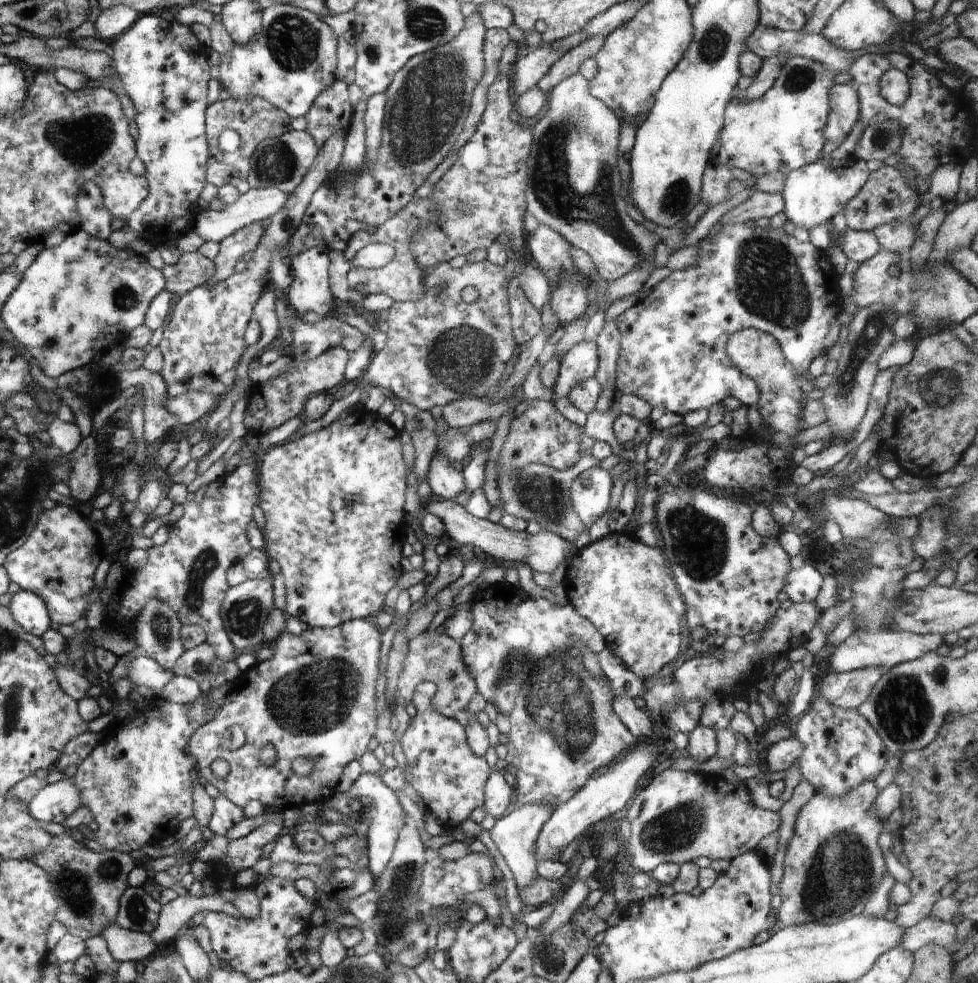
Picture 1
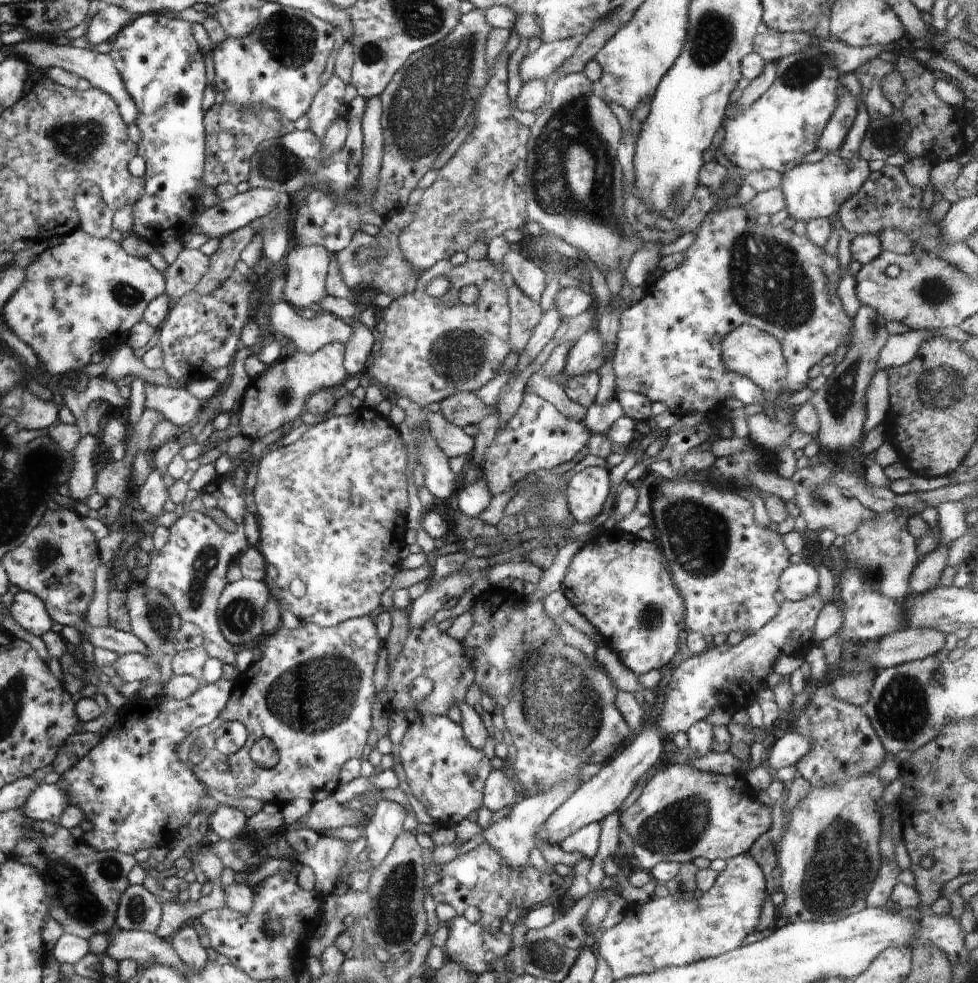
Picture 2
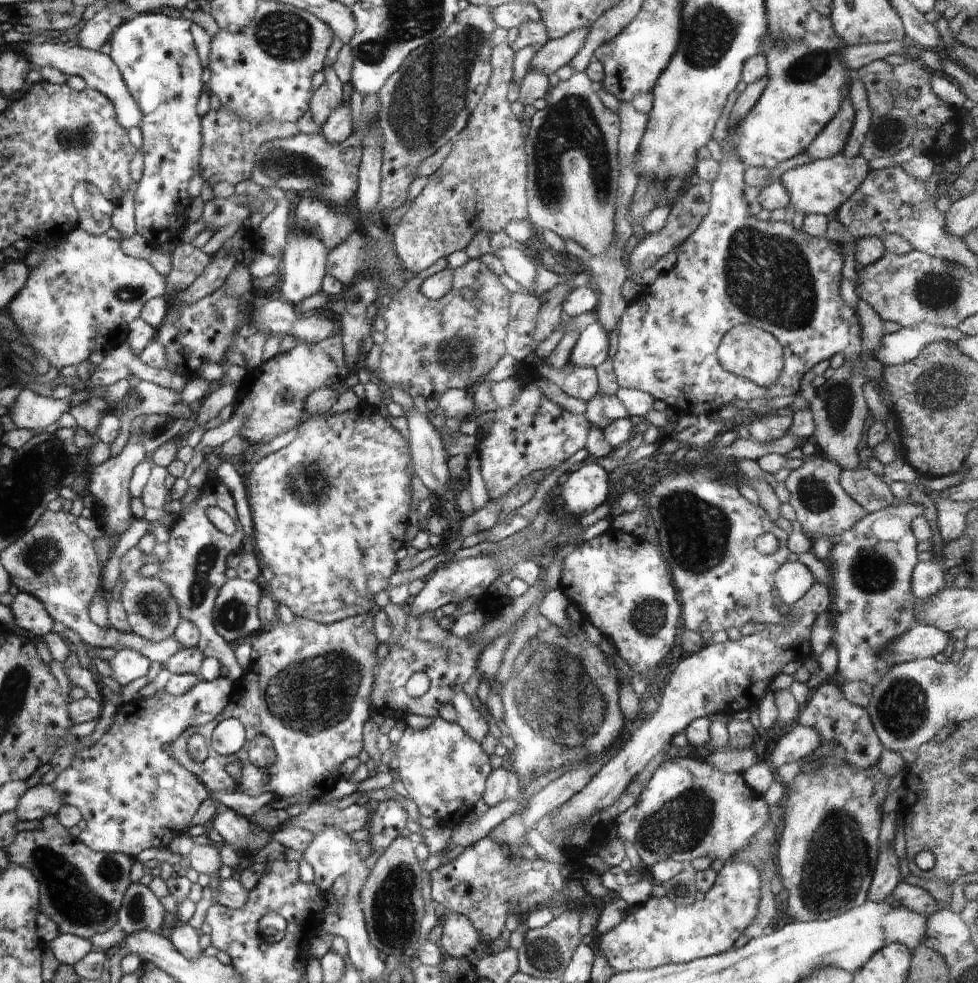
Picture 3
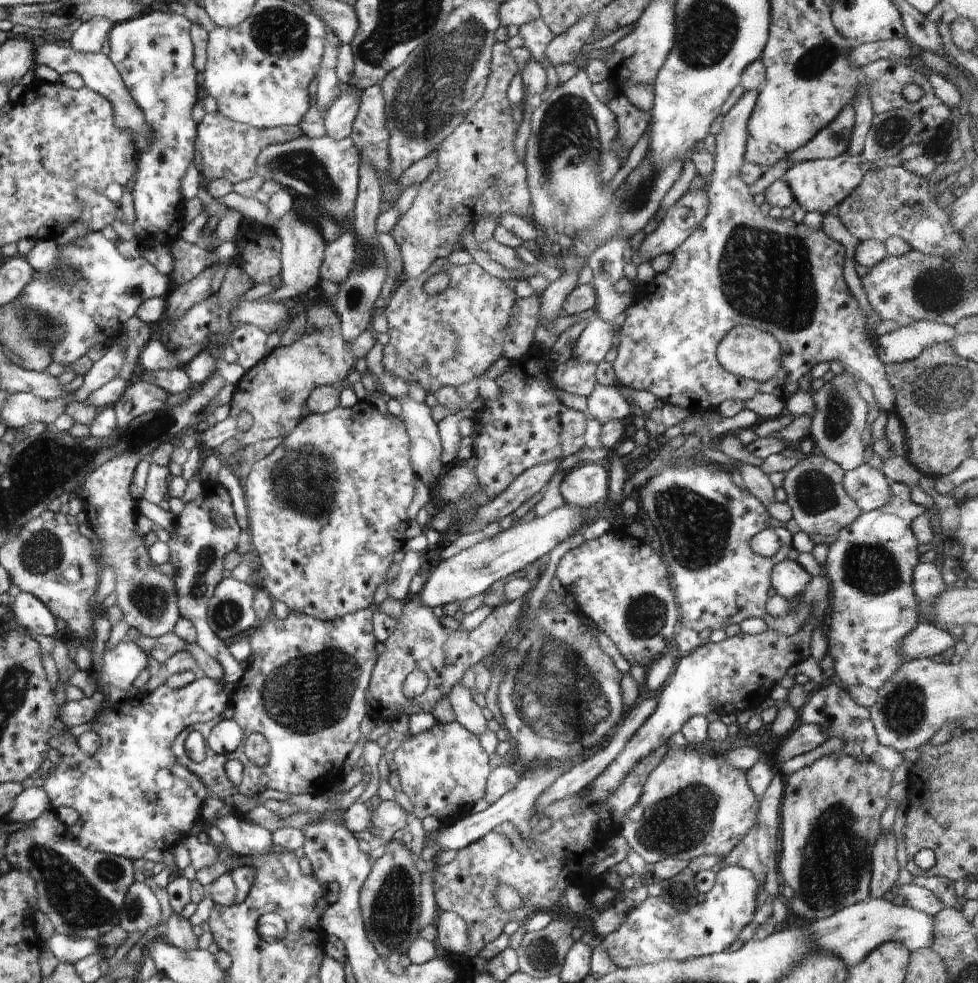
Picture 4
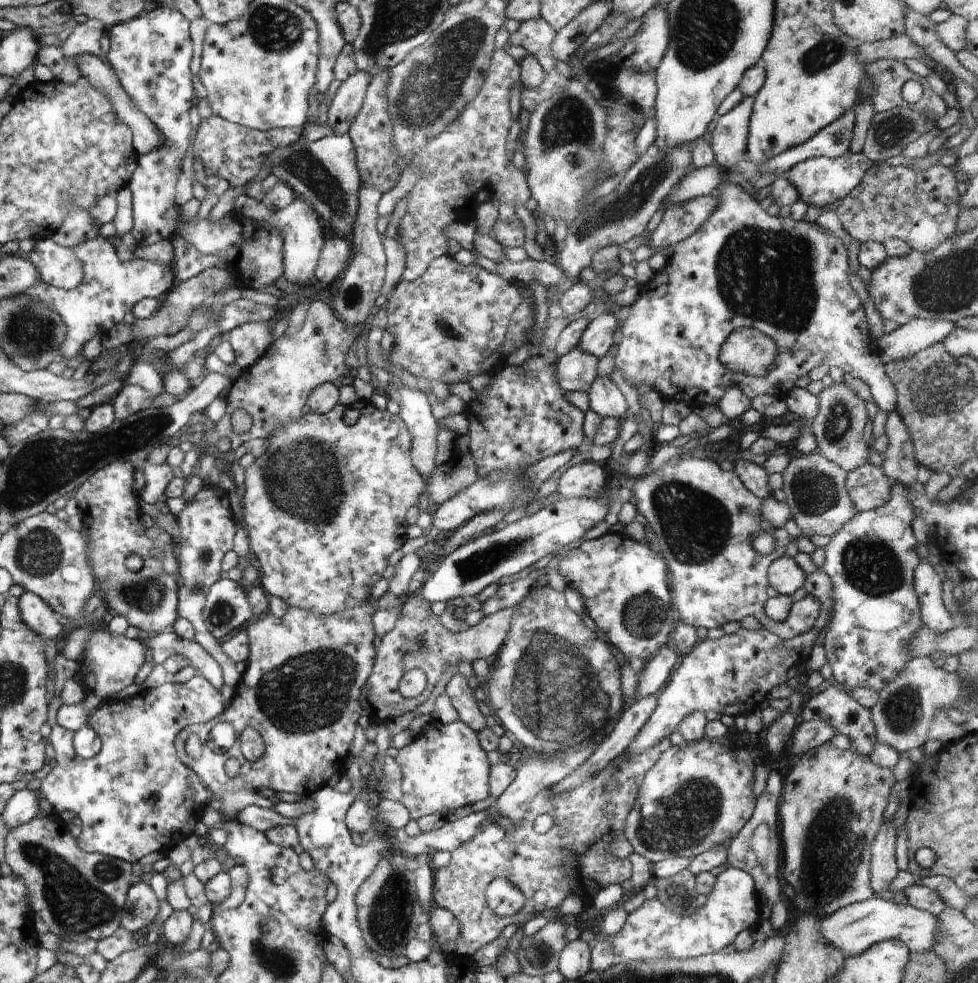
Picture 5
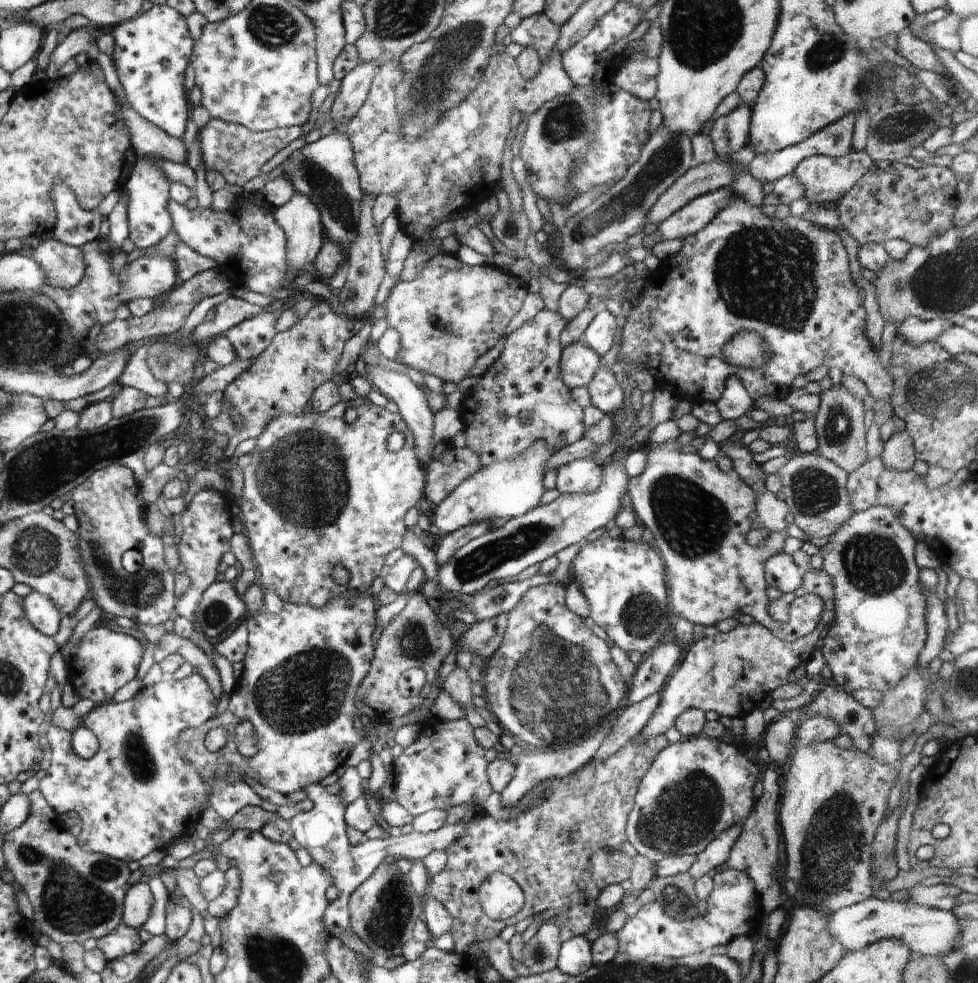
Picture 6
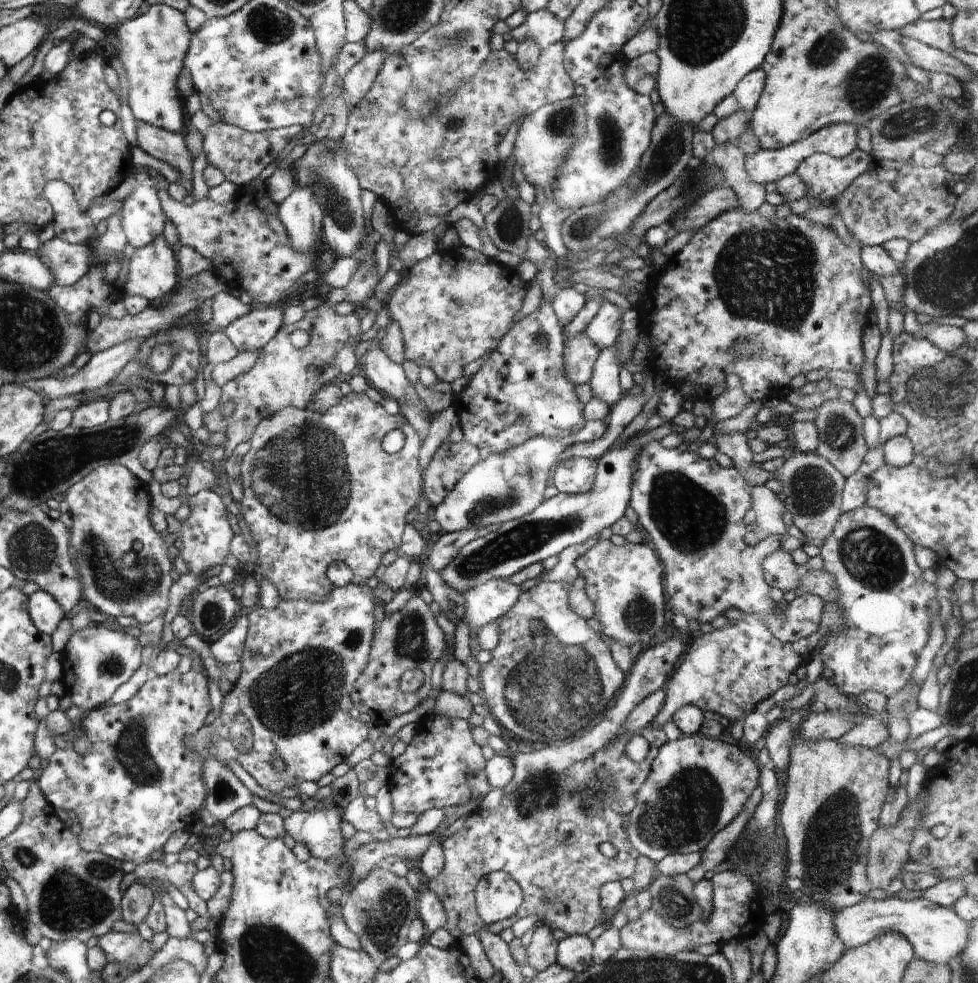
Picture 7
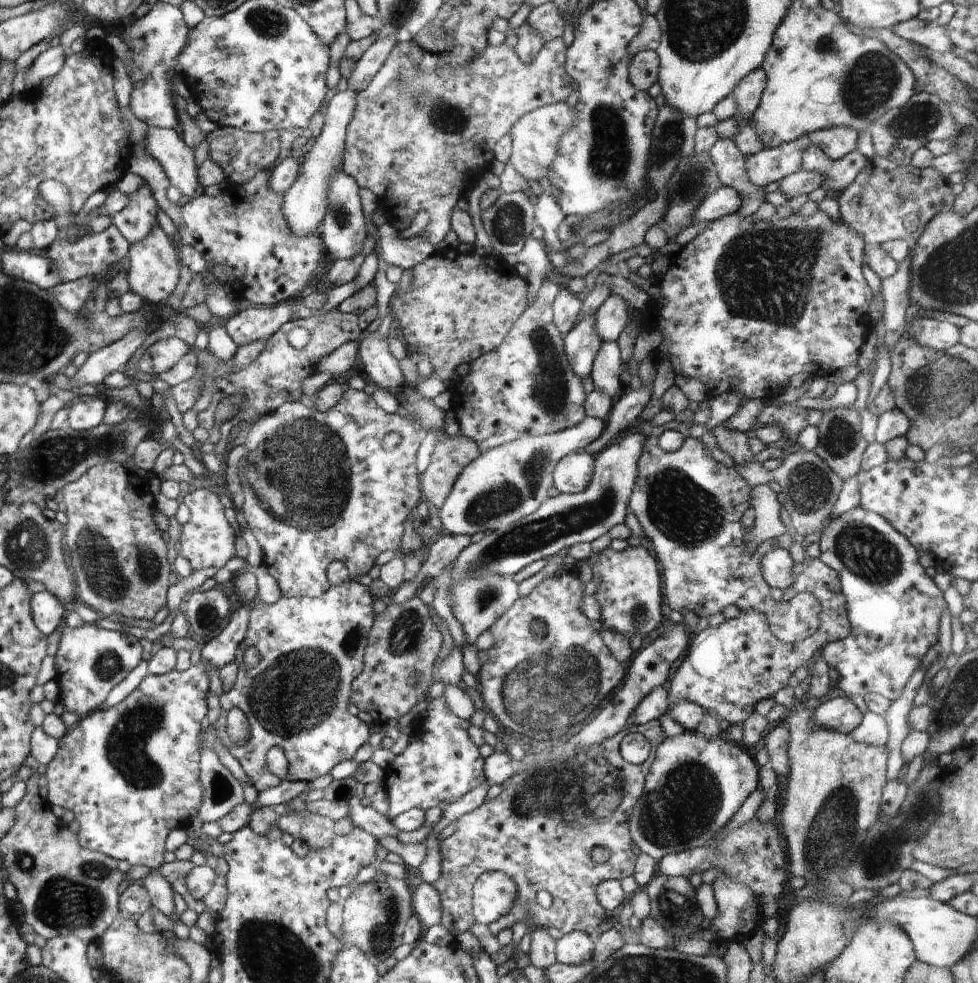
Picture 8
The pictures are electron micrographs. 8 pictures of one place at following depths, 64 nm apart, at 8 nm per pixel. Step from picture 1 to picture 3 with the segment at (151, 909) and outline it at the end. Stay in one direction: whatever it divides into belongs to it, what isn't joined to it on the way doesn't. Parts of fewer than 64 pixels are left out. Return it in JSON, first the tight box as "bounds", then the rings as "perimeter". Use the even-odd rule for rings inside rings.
{"bounds":[118,882,165,935],"perimeter":[[[134,882],[119,910],[118,924],[126,935],[140,931],[159,933],[162,932],[165,914],[159,898],[145,885]]]}

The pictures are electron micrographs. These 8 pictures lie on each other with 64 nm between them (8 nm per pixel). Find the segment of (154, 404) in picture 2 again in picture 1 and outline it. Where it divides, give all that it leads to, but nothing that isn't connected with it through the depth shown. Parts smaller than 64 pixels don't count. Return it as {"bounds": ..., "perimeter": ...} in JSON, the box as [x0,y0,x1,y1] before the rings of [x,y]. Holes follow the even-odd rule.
{"bounds":[166,392,223,426],"perimeter":[[[182,392],[180,396],[166,394],[166,410],[178,418],[182,426],[192,426],[193,422],[204,421],[219,405],[223,396],[208,392]]]}

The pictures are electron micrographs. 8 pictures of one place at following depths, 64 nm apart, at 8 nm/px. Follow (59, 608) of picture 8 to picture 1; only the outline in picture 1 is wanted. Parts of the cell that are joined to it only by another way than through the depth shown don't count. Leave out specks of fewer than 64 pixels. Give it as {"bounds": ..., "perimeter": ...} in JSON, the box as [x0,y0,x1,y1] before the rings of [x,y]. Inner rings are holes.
{"bounds":[9,589,52,638],"perimeter":[[[21,589],[13,594],[9,610],[19,629],[38,638],[52,626],[44,600],[34,592]]]}

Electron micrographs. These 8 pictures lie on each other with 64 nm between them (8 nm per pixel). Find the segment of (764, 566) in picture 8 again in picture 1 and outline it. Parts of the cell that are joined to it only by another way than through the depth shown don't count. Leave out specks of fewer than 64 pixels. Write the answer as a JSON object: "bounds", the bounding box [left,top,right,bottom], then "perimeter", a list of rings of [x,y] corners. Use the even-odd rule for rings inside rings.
{"bounds":[782,566,823,602],"perimeter":[[[812,566],[791,568],[784,576],[782,591],[791,602],[815,602],[823,580],[823,575]]]}

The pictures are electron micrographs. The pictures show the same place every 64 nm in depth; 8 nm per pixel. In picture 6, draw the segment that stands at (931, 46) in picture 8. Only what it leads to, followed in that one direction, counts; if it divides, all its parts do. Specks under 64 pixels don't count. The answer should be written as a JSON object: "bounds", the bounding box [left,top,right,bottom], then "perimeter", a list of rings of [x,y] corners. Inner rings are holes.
{"bounds":[922,12,962,53],"perimeter":[[[951,12],[940,21],[926,25],[922,40],[956,53],[961,50],[959,30],[962,21],[961,16]]]}

